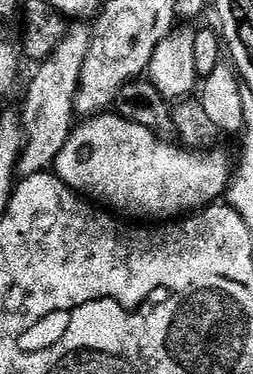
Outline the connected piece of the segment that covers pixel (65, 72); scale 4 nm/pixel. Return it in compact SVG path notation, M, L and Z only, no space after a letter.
M69 25L68 35L62 40L60 47L52 53L52 57L35 67L36 75L33 76L32 83L24 94L22 121L26 141L24 151L20 154L20 163L16 166L16 173L20 178L29 178L35 174L51 171L66 140L72 135L74 129L72 118L74 119L76 114L76 93L80 87L82 68L86 64L91 44L92 31L87 25Z

